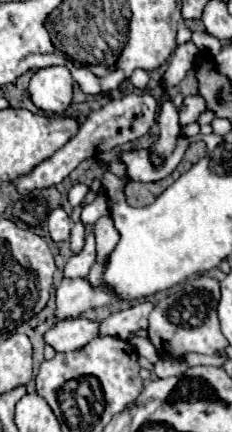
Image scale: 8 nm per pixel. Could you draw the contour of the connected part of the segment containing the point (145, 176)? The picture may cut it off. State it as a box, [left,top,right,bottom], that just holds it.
[119,135,192,183]

